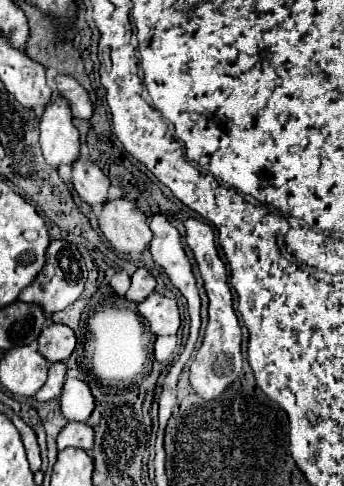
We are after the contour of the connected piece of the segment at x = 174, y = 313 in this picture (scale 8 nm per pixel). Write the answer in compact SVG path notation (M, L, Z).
M153 292L137 306L137 312L155 336L177 334L179 330L179 310L173 298Z

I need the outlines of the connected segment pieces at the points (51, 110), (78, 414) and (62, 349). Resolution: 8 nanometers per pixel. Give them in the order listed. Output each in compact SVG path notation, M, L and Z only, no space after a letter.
M57 96L43 114L39 124L41 128L41 150L43 158L51 168L59 168L61 164L71 166L79 158L81 140L79 130L73 126L71 110L67 110L67 102Z
M67 378L61 392L61 412L71 422L85 422L93 412L93 396L85 382L77 378Z
M49 324L49 326L45 326L41 330L37 342L39 342L39 352L49 362L67 360L71 356L71 352L75 350L75 334L65 324Z

